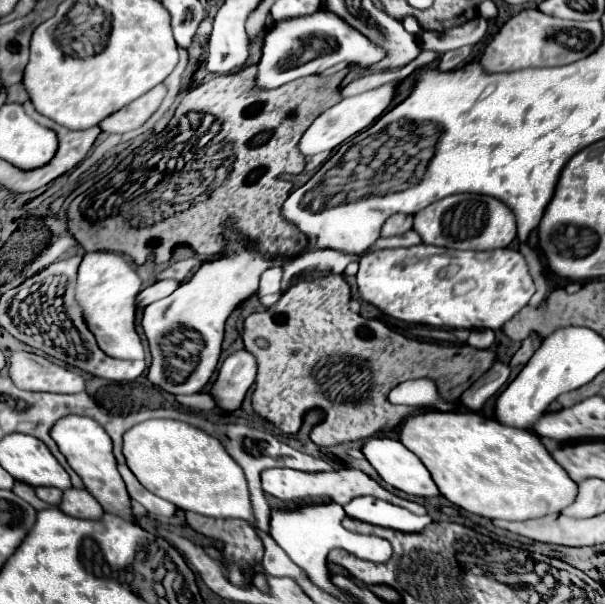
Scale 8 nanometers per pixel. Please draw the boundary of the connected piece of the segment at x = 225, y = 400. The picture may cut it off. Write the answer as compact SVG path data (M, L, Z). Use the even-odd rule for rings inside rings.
M245 349L235 351L223 361L209 395L215 399L221 411L225 413L235 411L241 407L241 401L247 389L253 385L255 375L257 375L257 361L253 359L253 355L247 353Z

